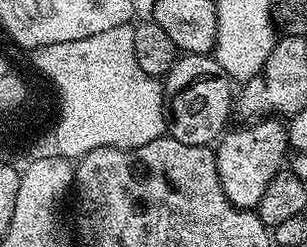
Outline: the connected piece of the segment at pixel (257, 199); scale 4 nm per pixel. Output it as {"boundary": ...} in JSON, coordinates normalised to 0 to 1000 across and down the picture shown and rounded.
{"boundary":[[[834,482],[782,518],[795,522],[762,526],[765,518],[759,518],[752,530],[733,534],[700,591],[710,725],[723,741],[723,773],[736,773],[736,806],[749,806],[749,822],[762,822],[762,838],[831,850],[834,830],[853,822],[853,789],[866,773],[866,753],[893,729],[893,709],[906,709],[928,680],[925,632],[941,632],[945,619],[938,510],[912,482]]]}

